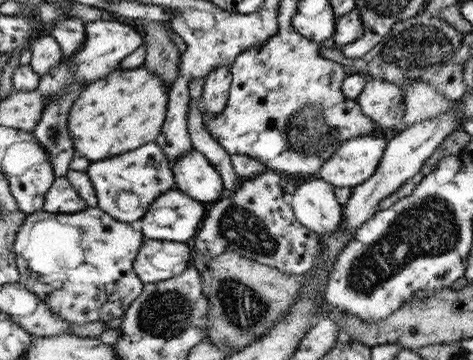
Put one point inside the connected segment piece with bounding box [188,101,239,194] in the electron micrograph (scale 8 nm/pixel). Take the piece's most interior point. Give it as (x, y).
(203, 142)

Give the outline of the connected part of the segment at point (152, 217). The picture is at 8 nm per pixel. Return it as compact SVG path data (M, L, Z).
M172 188L156 199L148 216L143 216L142 231L146 239L188 242L203 224L204 214L204 203Z

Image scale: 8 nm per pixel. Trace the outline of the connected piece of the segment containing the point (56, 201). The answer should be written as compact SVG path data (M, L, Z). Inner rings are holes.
M62 176L56 178L55 186L47 192L43 210L61 215L80 212L87 207L87 201L75 191L68 178Z

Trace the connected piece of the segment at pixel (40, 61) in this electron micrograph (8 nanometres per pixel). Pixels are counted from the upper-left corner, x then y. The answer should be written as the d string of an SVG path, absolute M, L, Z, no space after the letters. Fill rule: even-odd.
M46 31L36 34L30 41L31 50L30 67L35 69L40 76L50 73L63 58L62 49L58 41Z

